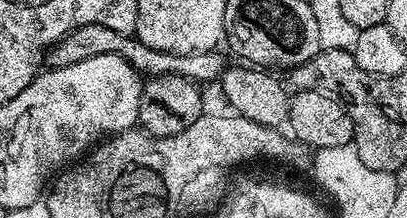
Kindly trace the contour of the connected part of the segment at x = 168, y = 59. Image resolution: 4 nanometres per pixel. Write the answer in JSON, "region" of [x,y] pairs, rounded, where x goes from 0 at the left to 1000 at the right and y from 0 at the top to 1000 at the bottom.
{"region":[[[204,110],[204,128],[184,128],[165,147],[135,206],[115,234],[115,284],[123,307],[194,294],[194,275],[224,275],[224,257],[290,248],[302,257],[351,349],[378,358],[393,339],[437,339],[467,358],[486,385],[531,381],[550,330],[558,271],[541,248],[541,225],[516,220],[509,239],[469,239],[467,248],[423,248],[383,229],[376,211],[351,202],[332,165],[283,147],[283,128],[260,128],[256,110]]]}

